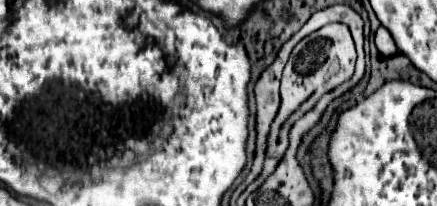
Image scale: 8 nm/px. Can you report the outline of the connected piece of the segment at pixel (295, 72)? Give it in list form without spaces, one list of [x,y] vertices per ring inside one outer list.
[[[328,24],[328,26],[312,32],[310,36],[306,36],[304,40],[300,40],[296,44],[296,48],[292,50],[290,60],[284,68],[284,74],[282,74],[282,86],[280,86],[282,104],[280,104],[280,112],[278,112],[276,120],[272,122],[272,132],[268,136],[268,158],[266,158],[264,170],[260,174],[264,180],[276,170],[276,166],[280,164],[280,158],[284,158],[284,154],[288,150],[288,142],[280,142],[280,130],[282,130],[284,122],[312,94],[318,94],[322,98],[324,94],[328,94],[330,90],[334,90],[342,82],[350,80],[354,74],[354,64],[356,64],[354,40],[350,36],[348,26],[344,26],[344,24]]]

